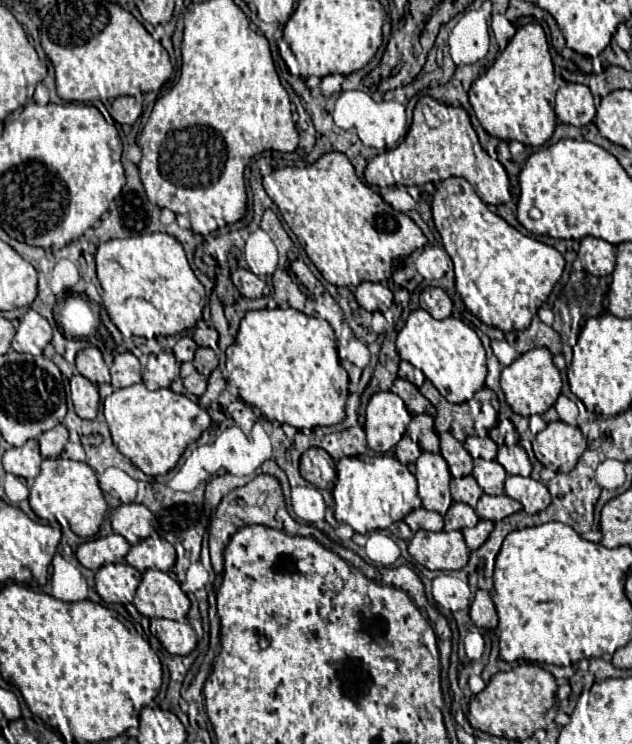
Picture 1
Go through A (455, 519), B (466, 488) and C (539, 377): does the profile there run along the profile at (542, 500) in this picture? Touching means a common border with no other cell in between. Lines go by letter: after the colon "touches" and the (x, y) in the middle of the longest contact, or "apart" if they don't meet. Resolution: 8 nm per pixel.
A: apart
B: apart
C: apart

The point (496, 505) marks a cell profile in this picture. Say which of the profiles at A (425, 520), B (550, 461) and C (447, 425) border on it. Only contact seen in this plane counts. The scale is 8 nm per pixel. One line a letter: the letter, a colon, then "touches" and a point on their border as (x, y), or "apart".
A: apart
B: apart
C: apart

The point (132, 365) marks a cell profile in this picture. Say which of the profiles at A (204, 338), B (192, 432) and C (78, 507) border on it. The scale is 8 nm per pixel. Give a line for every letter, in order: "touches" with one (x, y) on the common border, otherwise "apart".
A: apart
B: touches (128, 385)
C: apart

